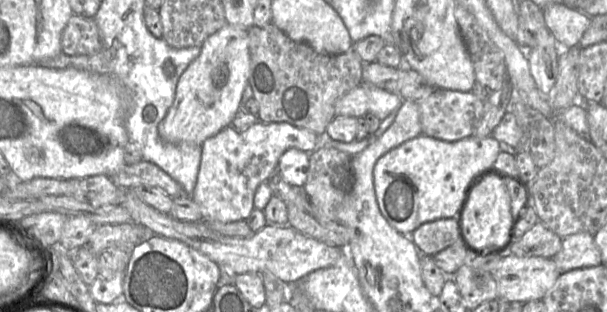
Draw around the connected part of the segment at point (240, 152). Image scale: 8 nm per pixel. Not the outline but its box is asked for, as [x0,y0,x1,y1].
[191,121,319,222]

